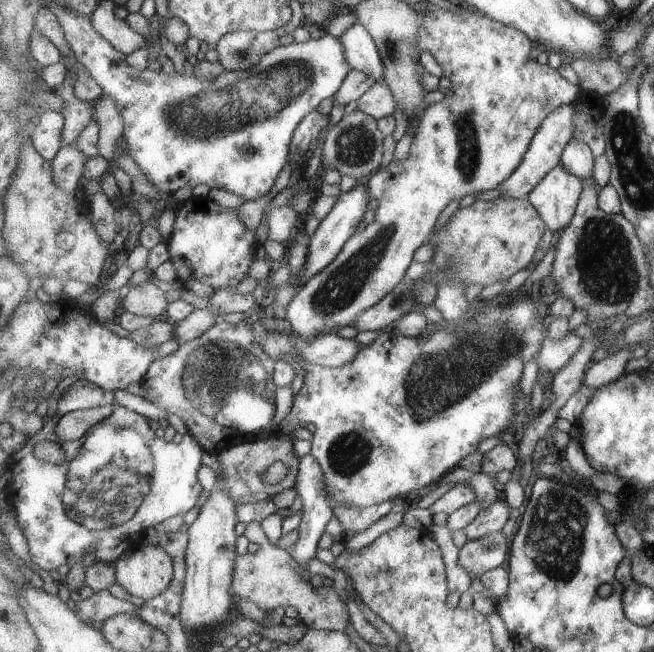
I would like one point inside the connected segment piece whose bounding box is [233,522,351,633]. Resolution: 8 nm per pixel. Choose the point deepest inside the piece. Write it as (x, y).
(271, 578)

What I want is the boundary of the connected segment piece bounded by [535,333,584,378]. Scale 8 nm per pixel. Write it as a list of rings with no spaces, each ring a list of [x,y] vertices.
[[[569,333],[559,340],[546,338],[543,348],[535,356],[539,378],[548,374],[555,376],[571,362],[583,345],[583,337],[573,333]]]

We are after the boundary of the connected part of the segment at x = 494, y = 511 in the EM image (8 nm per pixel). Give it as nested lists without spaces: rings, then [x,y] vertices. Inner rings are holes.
[[[502,496],[495,503],[481,511],[471,524],[464,528],[468,541],[476,541],[491,533],[501,533],[503,526],[509,522],[511,508],[507,505]]]

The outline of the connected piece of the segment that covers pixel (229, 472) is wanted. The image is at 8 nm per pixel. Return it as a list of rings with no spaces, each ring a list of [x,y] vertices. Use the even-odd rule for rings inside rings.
[[[278,432],[277,437],[263,440],[251,440],[241,443],[231,448],[226,448],[218,454],[218,459],[222,464],[222,472],[226,475],[220,482],[232,496],[237,505],[245,503],[258,503],[262,500],[269,500],[281,490],[293,488],[297,482],[297,473],[300,469],[300,458],[294,451],[294,437]],[[276,462],[283,462],[288,466],[287,476],[276,485],[265,482],[264,474],[266,470]]]

